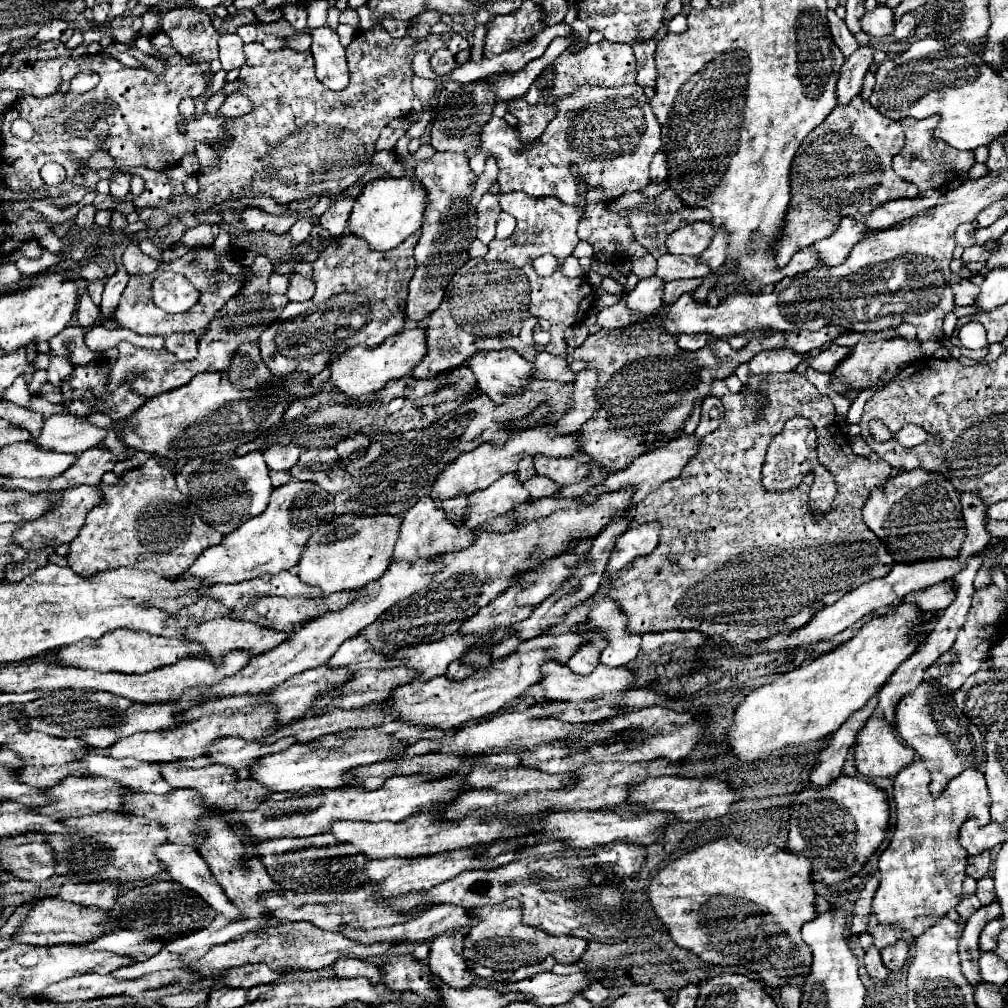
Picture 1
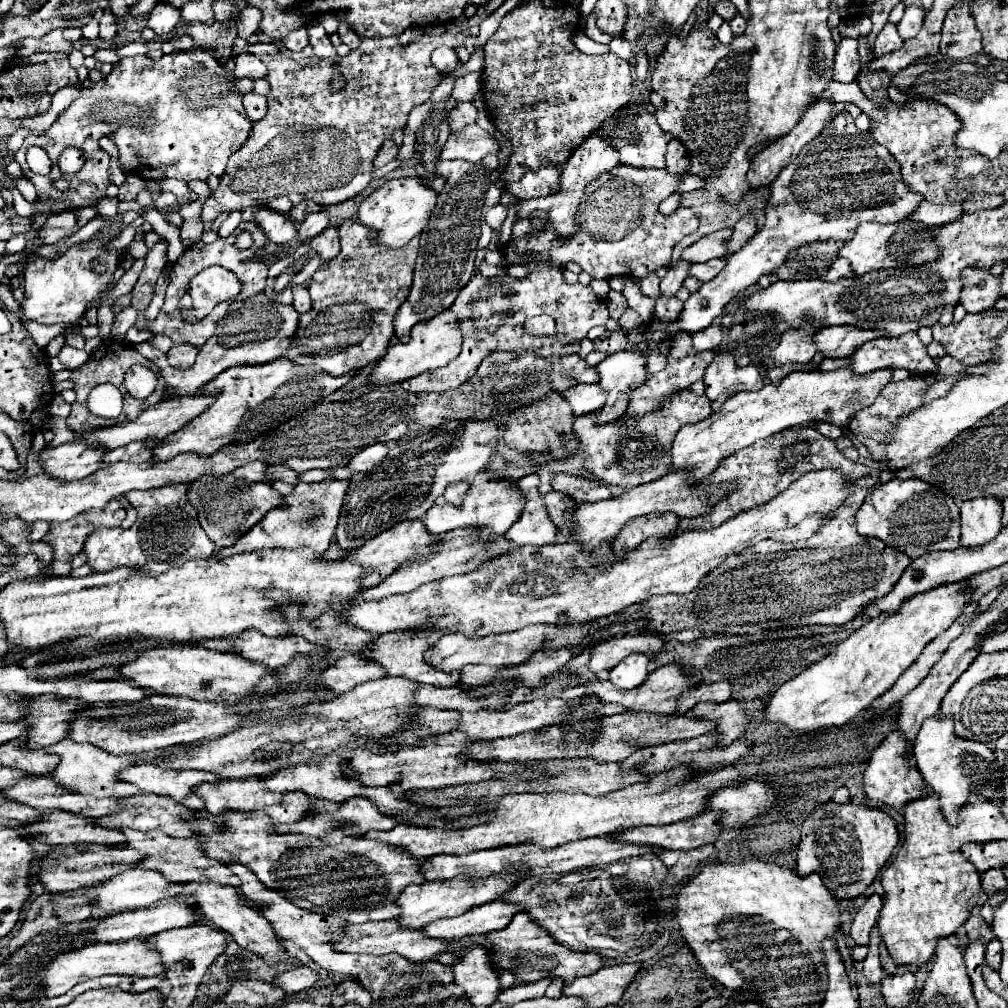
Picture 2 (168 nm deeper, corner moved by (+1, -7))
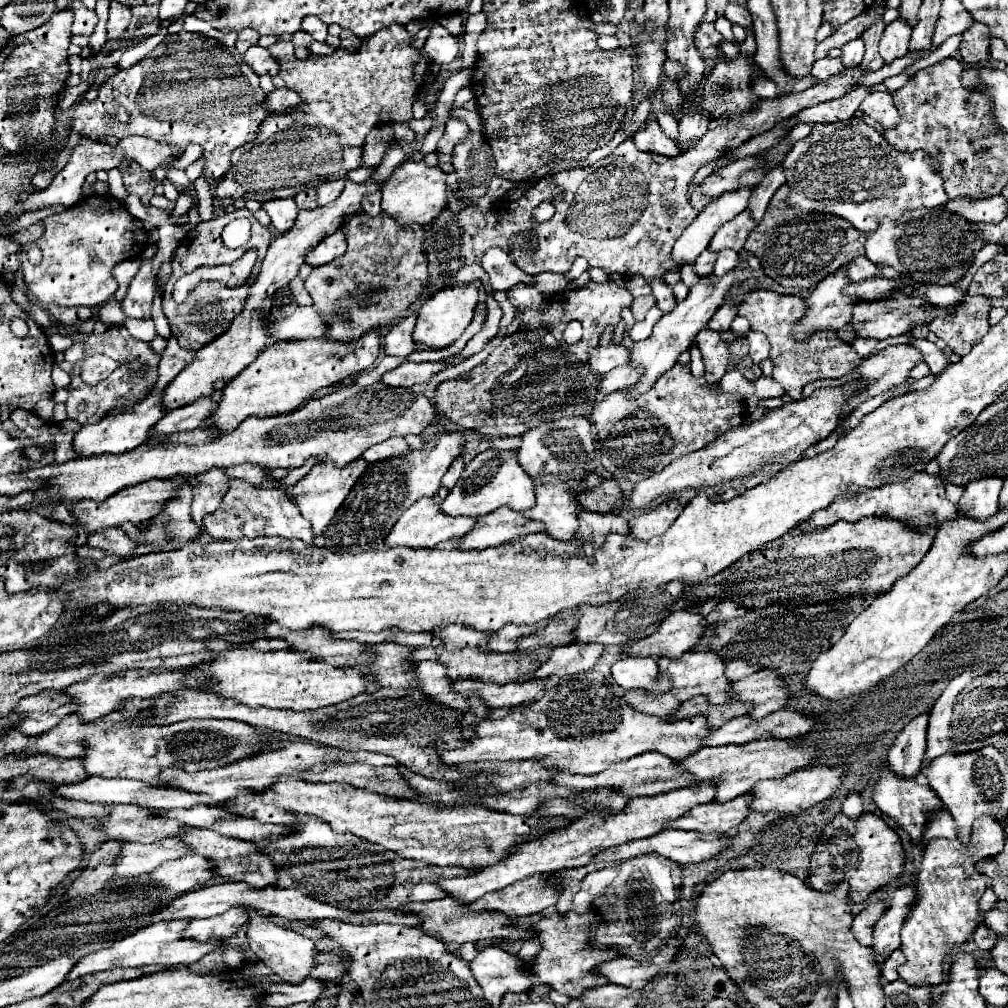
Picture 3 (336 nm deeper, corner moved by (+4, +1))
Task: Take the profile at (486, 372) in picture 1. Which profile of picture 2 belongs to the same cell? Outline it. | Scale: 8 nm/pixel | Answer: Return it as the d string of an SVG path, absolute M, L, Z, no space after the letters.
M551 394L539 404L531 404L531 408L523 408L509 416L507 428L499 426L499 438L513 450L527 454L527 452L539 452L539 454L553 454L555 460L565 460L571 454L577 452L579 440L573 434L573 422L575 422L573 408L563 400L561 394Z

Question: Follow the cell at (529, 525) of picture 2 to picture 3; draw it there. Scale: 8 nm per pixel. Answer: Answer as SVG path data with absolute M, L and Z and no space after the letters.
M534 476L536 486L536 506L524 512L524 516L544 524L544 532L556 540L568 542L574 538L578 528L578 508L580 502L568 486L554 476Z

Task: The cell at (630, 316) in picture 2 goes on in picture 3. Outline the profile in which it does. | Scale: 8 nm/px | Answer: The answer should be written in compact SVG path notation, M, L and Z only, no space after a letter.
M640 296L640 298L636 298L634 302L632 302L632 314L634 314L634 318L636 318L636 322L640 322L640 320L644 320L644 316L646 316L646 312L648 312L648 308L652 308L654 306L654 296Z

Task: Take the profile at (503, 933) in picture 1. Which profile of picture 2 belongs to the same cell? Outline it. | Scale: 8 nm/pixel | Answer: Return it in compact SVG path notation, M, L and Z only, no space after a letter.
M519 914L503 932L491 932L487 934L487 940L491 942L491 960L497 970L509 970L523 982L537 982L543 978L561 978L565 984L573 982L579 976L589 976L597 972L603 966L603 956L595 952L573 952L561 944L557 944L549 932L529 916Z

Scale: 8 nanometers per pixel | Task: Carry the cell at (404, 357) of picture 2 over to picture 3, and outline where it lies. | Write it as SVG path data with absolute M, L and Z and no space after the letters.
M474 284L442 288L440 292L436 292L432 298L428 298L424 302L424 306L418 312L416 328L412 334L416 348L420 348L420 344L422 344L428 350L440 350L440 348L454 344L462 336L466 326L472 322L476 304L478 304L478 288Z

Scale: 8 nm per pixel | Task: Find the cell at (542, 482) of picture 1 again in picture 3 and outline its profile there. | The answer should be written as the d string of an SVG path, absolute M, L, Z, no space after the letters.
M580 508L582 512L578 512L578 536L576 538L594 538L596 544L602 544L602 536L610 534L610 532L620 532L620 534L628 534L628 520L626 514L594 514L588 512L584 508Z

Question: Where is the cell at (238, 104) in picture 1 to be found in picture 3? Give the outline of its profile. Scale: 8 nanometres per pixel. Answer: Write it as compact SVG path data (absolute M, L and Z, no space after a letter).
M280 88L280 90L266 94L262 108L270 110L270 112L286 112L286 110L292 110L294 106L298 106L298 104L300 104L300 96L294 90Z

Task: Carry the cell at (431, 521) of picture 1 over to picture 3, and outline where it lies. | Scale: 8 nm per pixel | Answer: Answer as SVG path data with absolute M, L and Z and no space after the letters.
M486 450L478 454L462 472L456 486L442 500L440 508L450 516L484 516L494 512L500 506L508 506L512 510L528 510L534 506L534 486L532 478L520 468L514 450Z

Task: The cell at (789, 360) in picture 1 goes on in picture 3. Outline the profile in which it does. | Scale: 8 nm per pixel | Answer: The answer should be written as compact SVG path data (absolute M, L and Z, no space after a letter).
M836 270L824 280L818 282L818 286L806 296L806 312L796 322L796 328L792 330L792 336L798 340L808 340L808 334L816 332L834 332L844 328L852 320L852 304L856 300L842 294L842 288L850 284L844 276L844 270Z

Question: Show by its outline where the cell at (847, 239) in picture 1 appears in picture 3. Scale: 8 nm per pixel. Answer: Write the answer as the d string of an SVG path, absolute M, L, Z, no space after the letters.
M918 208L912 212L906 212L900 220L880 220L878 228L866 236L866 258L872 260L876 266L892 266L894 270L910 276L912 280L918 282L928 282L928 284L940 284L948 286L954 284L958 278L962 278L974 258L974 254L982 248L980 238L972 234L970 222L964 220L962 216L956 216L944 208Z

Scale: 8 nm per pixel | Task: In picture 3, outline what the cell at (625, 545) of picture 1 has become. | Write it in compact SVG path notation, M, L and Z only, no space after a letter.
M672 498L668 502L662 502L650 512L644 512L640 516L630 518L630 536L638 540L650 540L656 534L664 534L672 522L678 518L678 514L684 510L678 498Z

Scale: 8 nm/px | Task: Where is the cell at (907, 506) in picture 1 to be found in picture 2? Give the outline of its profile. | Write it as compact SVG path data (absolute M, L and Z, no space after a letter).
M891 480L867 494L855 514L859 534L883 540L887 546L919 558L925 552L959 548L959 508L945 492L925 480Z

